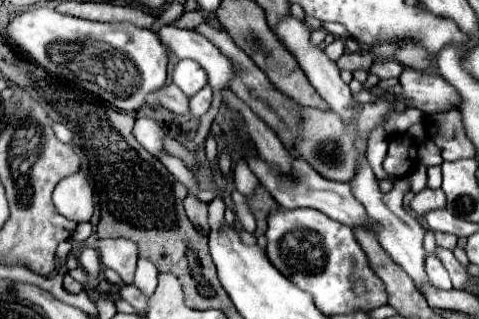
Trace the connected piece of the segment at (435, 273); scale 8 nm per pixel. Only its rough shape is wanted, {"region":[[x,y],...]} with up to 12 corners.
{"region":[[436,256],[426,258],[432,286],[450,290],[450,276]]}

